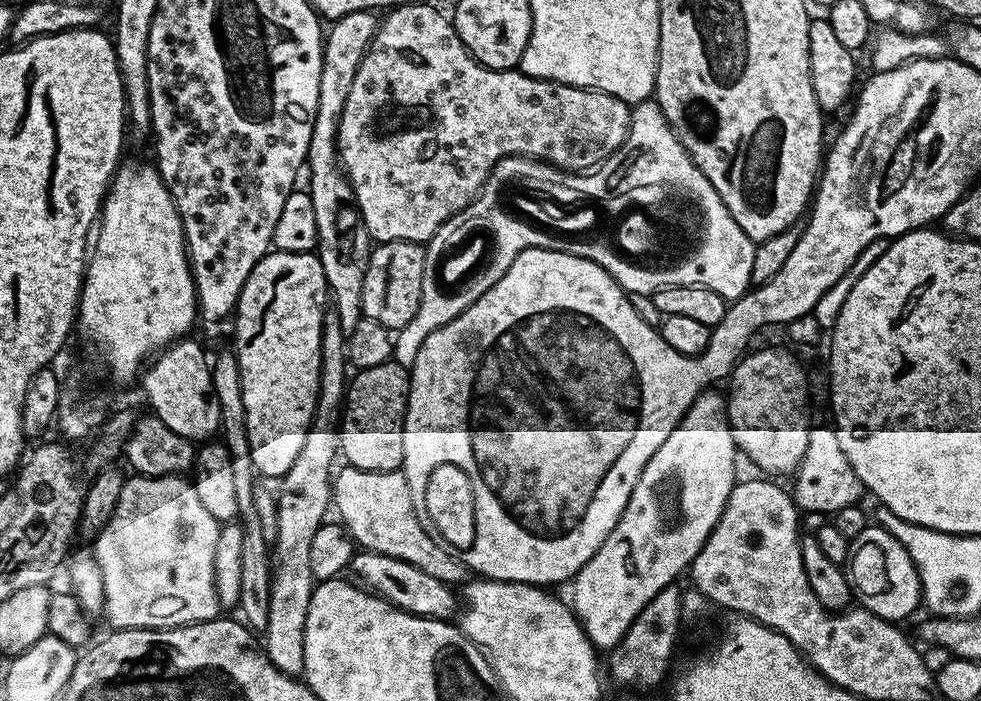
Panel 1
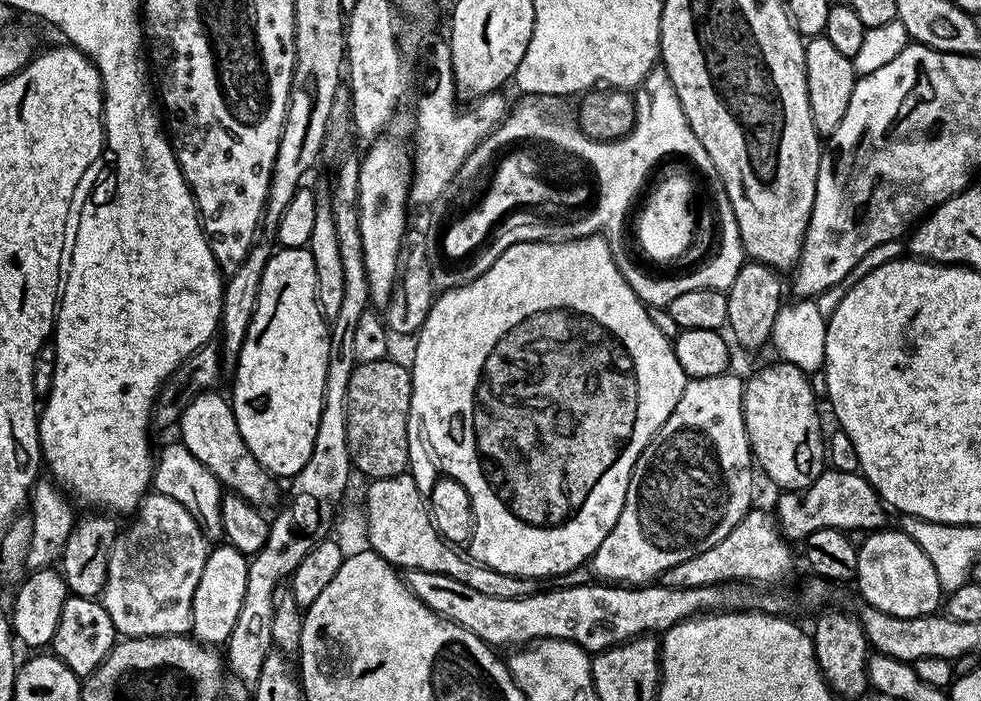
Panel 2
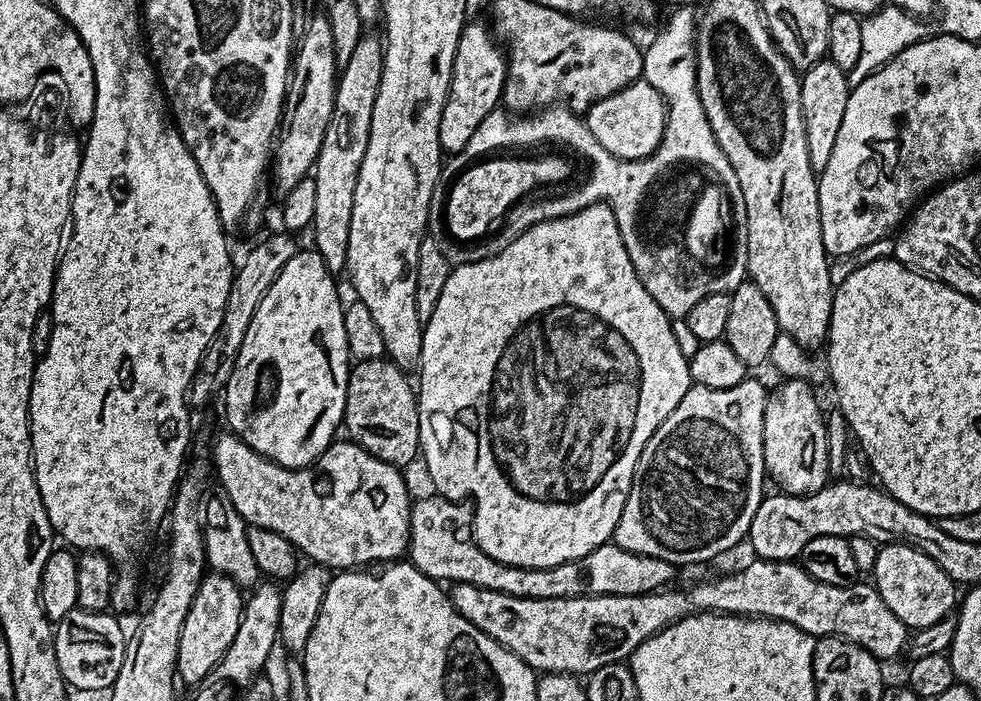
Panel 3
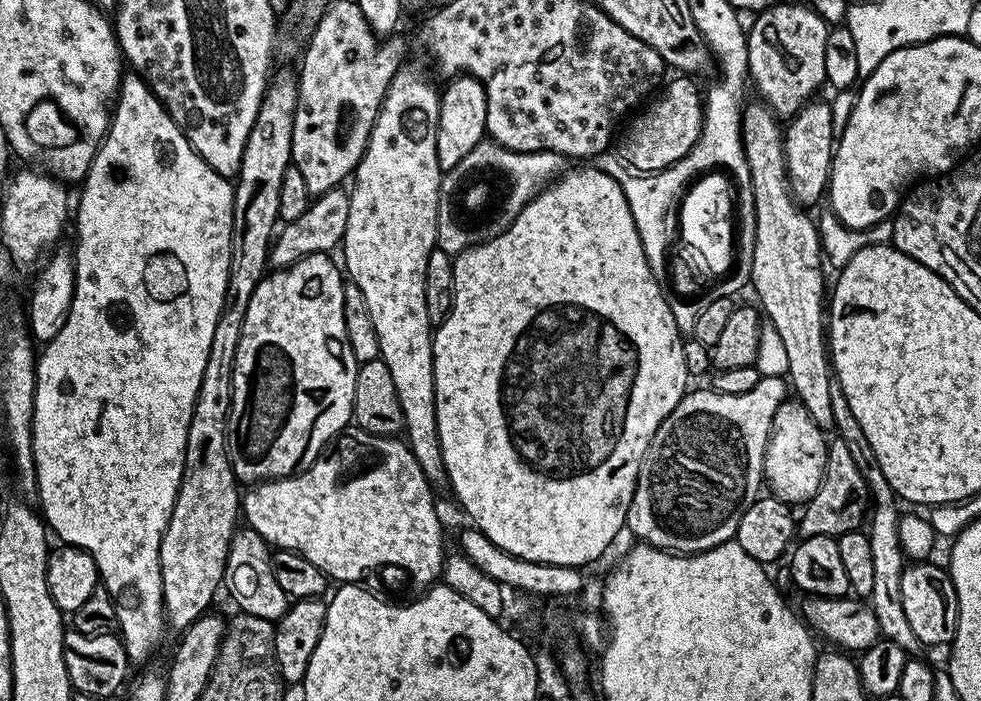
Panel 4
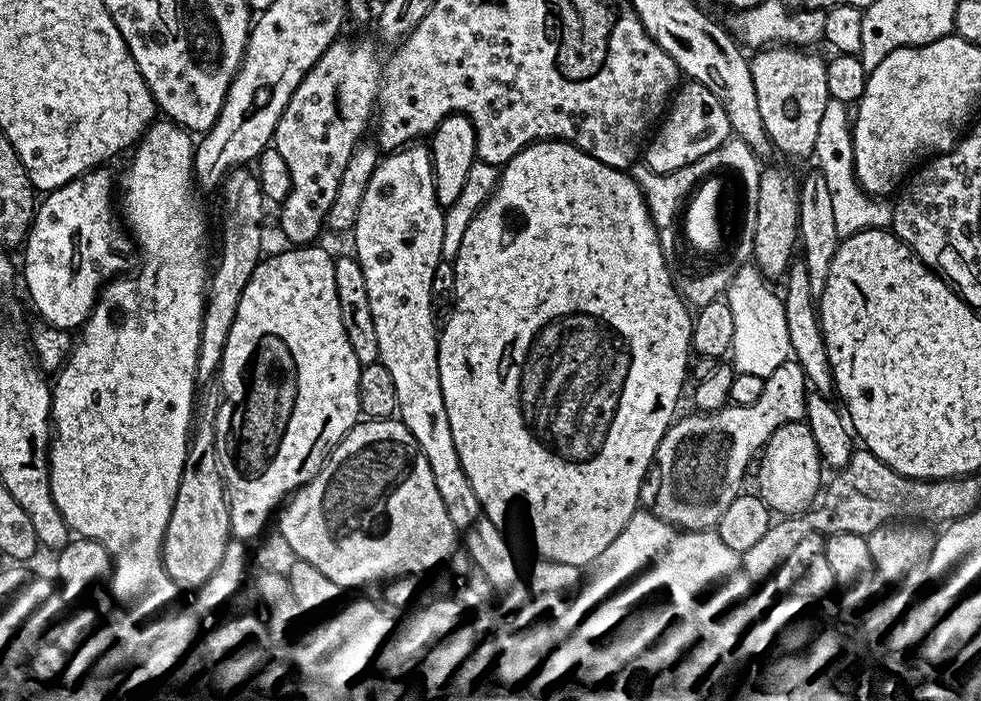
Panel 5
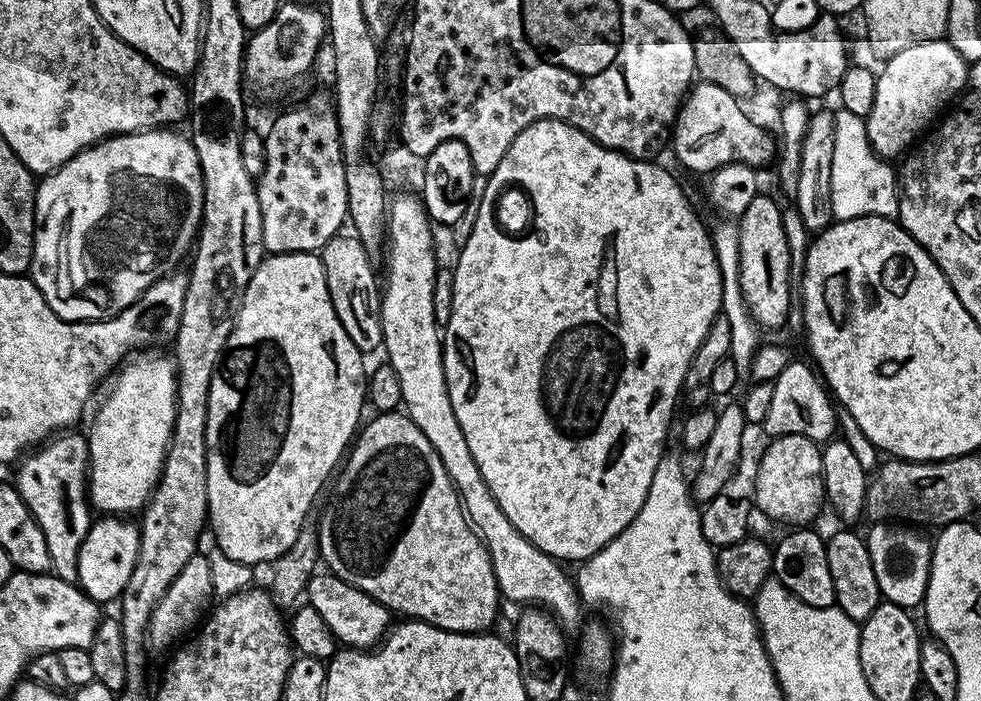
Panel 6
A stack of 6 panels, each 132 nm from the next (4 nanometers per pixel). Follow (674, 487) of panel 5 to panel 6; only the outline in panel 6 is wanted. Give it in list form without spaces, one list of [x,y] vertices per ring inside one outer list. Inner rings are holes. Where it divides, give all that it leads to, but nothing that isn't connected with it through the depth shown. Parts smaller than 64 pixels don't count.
[[[789,362],[775,378],[770,414],[766,414],[762,425],[763,431],[769,432],[767,434],[769,437],[802,434],[817,442],[827,442],[837,435],[837,405],[829,389],[822,383],[817,369],[811,363],[808,364]]]

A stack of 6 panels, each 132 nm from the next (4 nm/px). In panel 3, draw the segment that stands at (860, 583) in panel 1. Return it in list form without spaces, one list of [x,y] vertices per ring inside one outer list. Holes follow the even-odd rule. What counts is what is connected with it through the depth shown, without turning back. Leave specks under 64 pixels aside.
[[[899,542],[883,545],[879,550],[881,552],[876,556],[871,577],[875,590],[887,608],[909,629],[934,626],[957,607],[957,585],[925,552],[919,552],[911,544]]]

